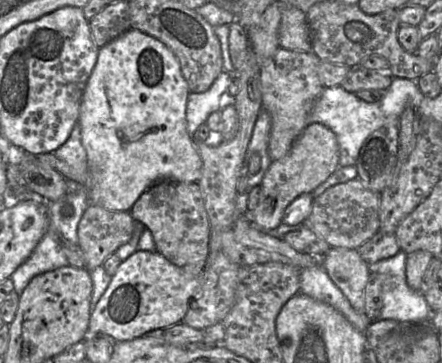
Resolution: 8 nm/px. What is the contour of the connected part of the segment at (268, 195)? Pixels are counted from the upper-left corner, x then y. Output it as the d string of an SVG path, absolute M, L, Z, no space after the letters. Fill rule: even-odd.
M320 123L309 124L294 141L290 151L283 158L272 161L261 181L262 193L257 207L245 215L257 228L269 232L282 223L282 217L287 206L297 197L312 193L339 167L339 144L335 133Z

